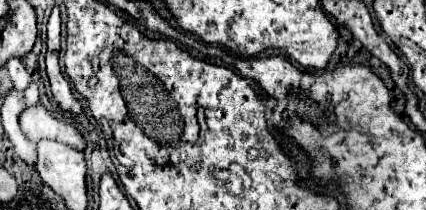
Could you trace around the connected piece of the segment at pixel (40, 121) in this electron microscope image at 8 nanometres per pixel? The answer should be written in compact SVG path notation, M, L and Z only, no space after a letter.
M42 104L32 106L22 112L20 128L24 130L24 134L32 142L40 142L44 138L50 138L50 140L68 144L76 150L86 148L86 140L82 138L82 134L72 124L56 120L50 112L46 112L46 108Z

